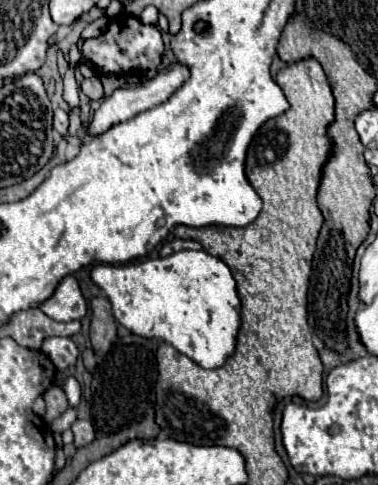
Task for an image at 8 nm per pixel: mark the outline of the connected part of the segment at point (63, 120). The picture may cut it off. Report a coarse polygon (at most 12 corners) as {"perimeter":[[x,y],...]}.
{"perimeter":[[55,107],[55,129],[67,135],[69,113]]}

